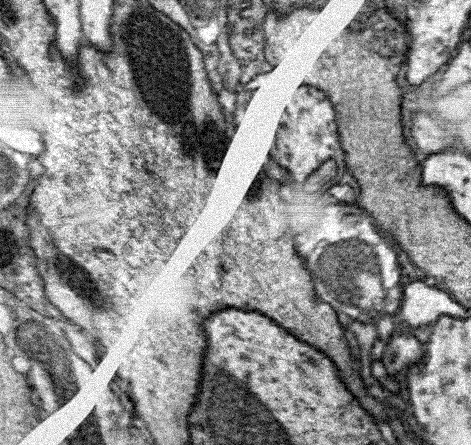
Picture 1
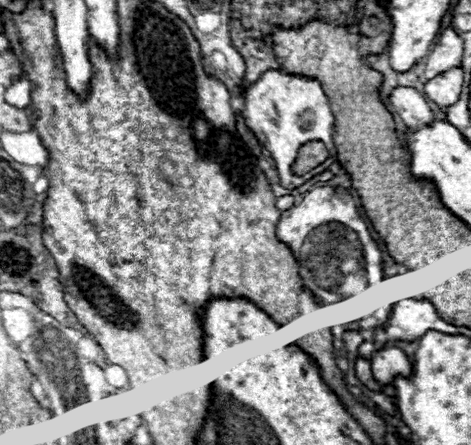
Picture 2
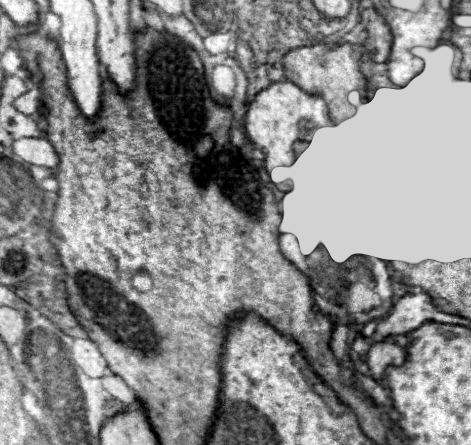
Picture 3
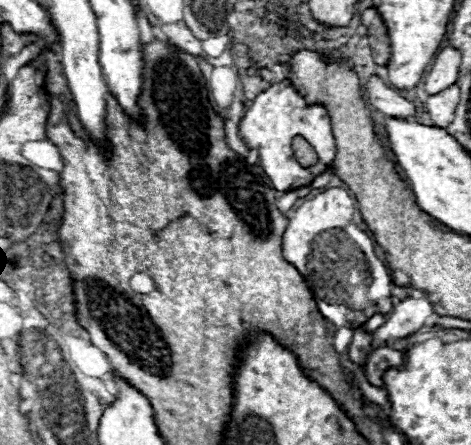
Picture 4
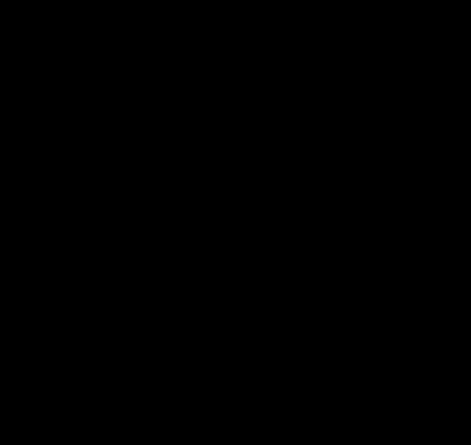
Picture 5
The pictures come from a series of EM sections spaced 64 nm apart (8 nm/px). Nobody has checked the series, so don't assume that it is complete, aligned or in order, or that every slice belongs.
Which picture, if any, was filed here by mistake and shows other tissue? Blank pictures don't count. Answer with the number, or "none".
none

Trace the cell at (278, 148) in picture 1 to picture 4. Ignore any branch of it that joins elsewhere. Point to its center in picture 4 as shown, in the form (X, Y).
(281, 113)

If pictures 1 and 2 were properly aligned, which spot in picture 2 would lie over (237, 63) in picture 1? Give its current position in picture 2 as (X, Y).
(243, 55)

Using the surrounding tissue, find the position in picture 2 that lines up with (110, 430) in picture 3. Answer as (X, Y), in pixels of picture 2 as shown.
(118, 441)

